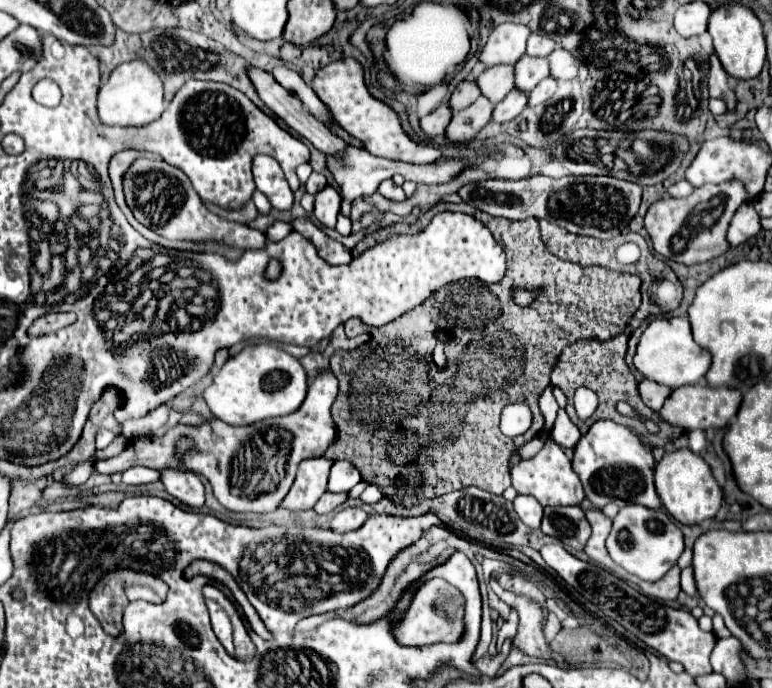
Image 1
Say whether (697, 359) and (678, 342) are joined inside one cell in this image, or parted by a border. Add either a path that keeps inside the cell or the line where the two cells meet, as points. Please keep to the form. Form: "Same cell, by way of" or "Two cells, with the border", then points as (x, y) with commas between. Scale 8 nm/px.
Same cell, by way of (684, 352)

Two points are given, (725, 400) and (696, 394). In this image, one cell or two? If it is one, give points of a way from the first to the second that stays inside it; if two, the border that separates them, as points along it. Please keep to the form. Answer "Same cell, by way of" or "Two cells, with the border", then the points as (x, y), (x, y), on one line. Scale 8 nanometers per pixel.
Same cell, by way of (711, 395)

